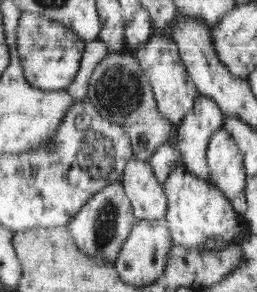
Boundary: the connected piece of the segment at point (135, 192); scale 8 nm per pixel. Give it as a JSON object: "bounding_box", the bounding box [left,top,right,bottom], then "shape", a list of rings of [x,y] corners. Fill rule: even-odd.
{"bounding_box":[121,159,167,221],"shape":[[[129,159],[124,166],[121,184],[133,205],[135,218],[147,221],[164,220],[167,208],[165,188],[156,179],[148,161]]]}

